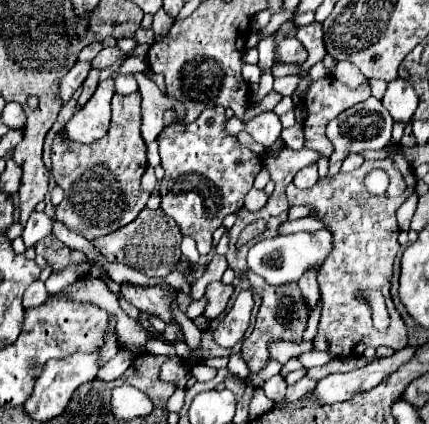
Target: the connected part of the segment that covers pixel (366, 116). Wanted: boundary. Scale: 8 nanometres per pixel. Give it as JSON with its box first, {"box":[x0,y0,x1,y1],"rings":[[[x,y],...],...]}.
{"box":[326,97,392,175],"rings":[[[368,97],[366,101],[342,111],[336,119],[332,119],[326,127],[326,135],[330,139],[330,143],[334,145],[334,153],[330,155],[330,173],[334,175],[338,173],[342,161],[350,153],[362,153],[366,150],[380,150],[384,145],[390,143],[390,133],[392,133],[392,117],[388,117],[388,111],[382,107],[382,103],[376,97]]]}

